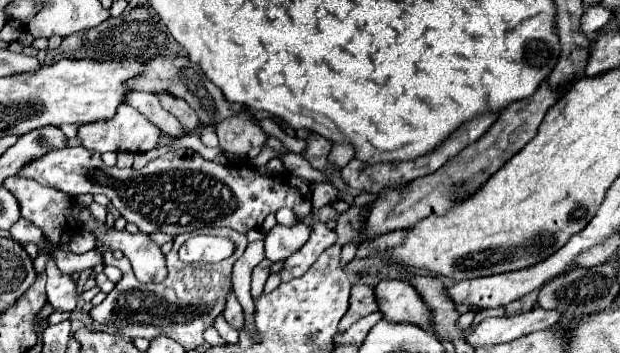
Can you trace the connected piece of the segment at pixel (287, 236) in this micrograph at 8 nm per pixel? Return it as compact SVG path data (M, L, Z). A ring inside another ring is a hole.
M275 225L269 231L269 235L265 235L265 257L271 261L287 259L309 239L309 231L311 229L307 225L297 225L297 227Z

